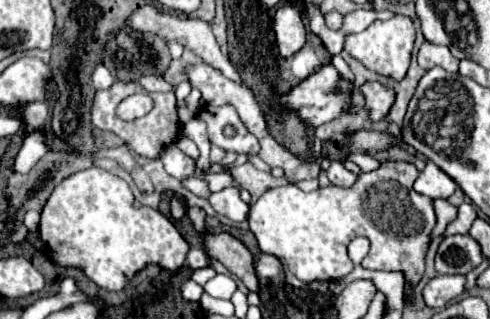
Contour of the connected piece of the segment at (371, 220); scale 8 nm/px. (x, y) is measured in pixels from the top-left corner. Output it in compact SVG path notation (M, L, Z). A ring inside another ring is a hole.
M392 160L380 164L372 172L362 172L354 186L343 188L335 185L319 187L314 192L302 192L298 186L288 184L284 188L272 188L264 192L254 206L250 206L248 222L254 232L258 246L266 254L274 254L286 260L286 266L302 282L312 280L336 280L354 270L352 260L346 254L346 246L354 236L364 236L370 240L370 252L362 260L362 268L368 270L402 270L412 284L416 284L424 272L424 254L430 244L430 232L436 224L432 200L424 198L412 188L418 168L412 162Z

